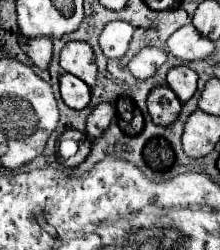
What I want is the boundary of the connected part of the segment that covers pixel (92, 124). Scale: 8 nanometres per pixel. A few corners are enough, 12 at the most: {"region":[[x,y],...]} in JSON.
{"region":[[100,104],[86,120],[86,136],[100,138],[108,128],[114,106]]}

